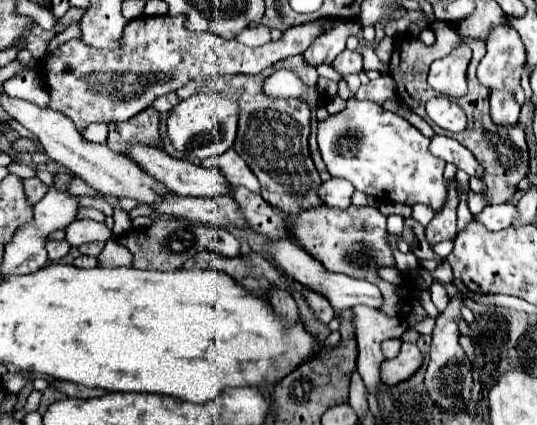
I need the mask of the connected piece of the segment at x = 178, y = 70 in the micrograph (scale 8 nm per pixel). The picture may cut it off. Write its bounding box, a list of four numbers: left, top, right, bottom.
[40,16,322,130]

